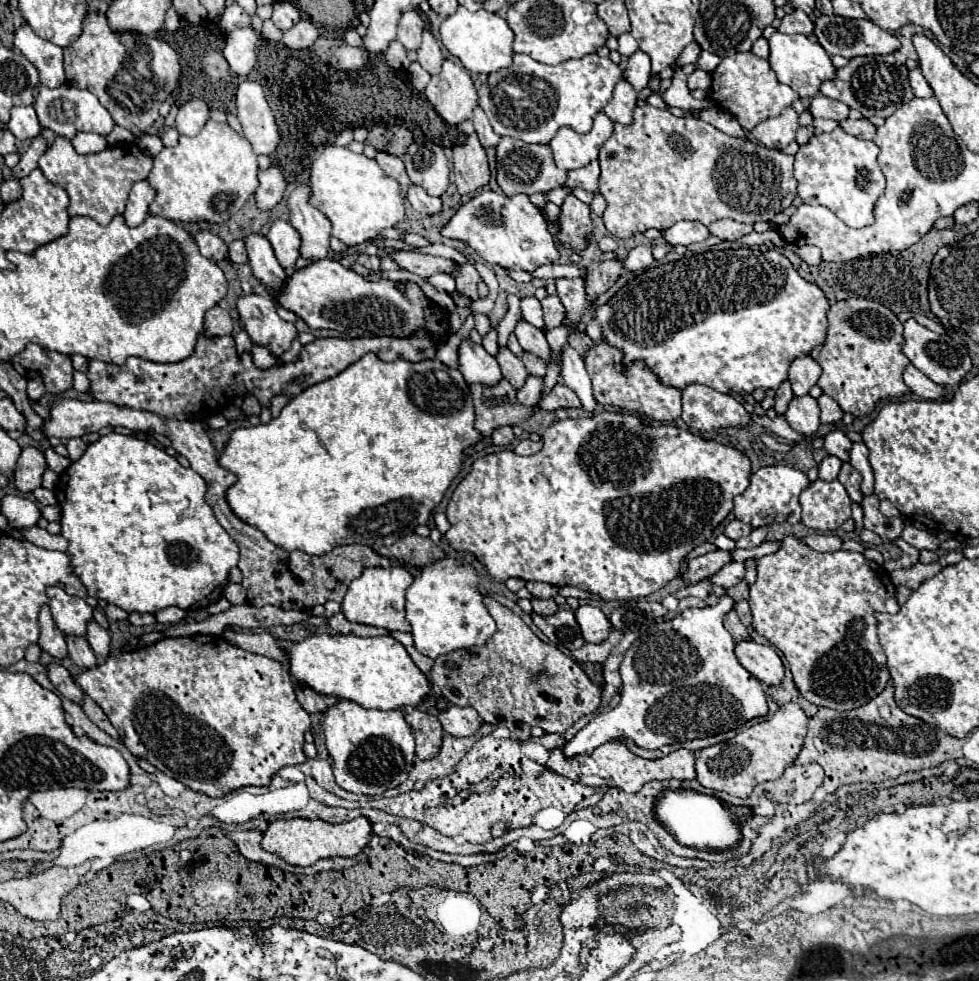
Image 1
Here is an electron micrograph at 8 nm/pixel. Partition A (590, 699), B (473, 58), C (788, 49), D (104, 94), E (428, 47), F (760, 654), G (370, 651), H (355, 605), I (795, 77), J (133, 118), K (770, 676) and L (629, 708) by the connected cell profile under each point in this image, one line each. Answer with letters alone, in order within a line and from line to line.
A
B
C I
D J
E
F K
G
H
L

